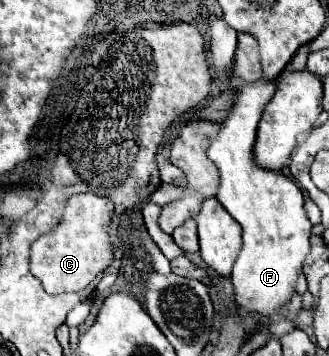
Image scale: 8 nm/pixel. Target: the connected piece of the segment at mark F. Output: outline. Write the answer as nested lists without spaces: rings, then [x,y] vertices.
[[[276,77],[274,81],[246,83],[236,93],[236,103],[222,121],[222,131],[210,143],[208,157],[220,169],[220,189],[216,199],[242,227],[244,245],[232,271],[238,315],[262,317],[266,331],[280,339],[296,329],[296,323],[284,317],[280,307],[296,295],[298,275],[310,253],[308,239],[312,235],[312,223],[306,217],[300,187],[282,173],[260,169],[252,159],[256,127],[266,103],[278,87],[278,81],[280,79]]]

